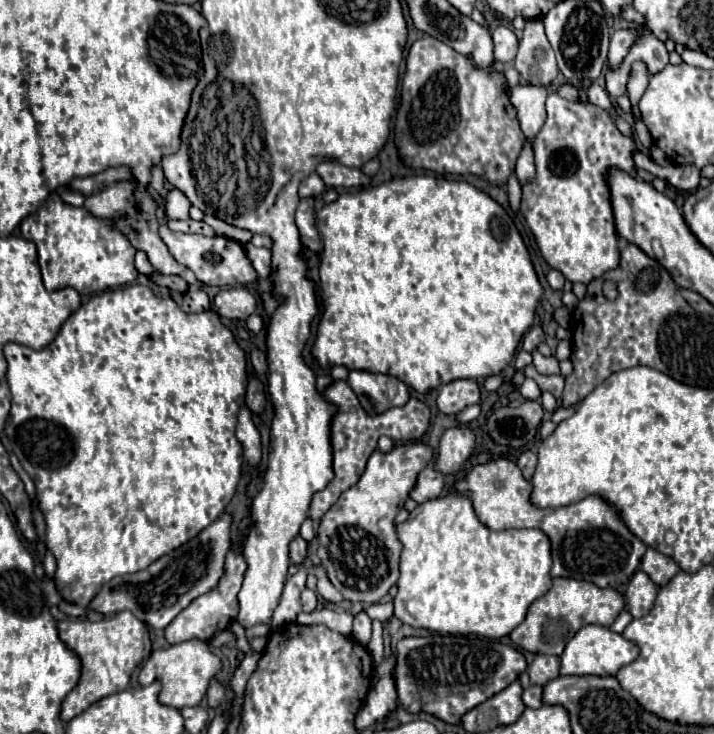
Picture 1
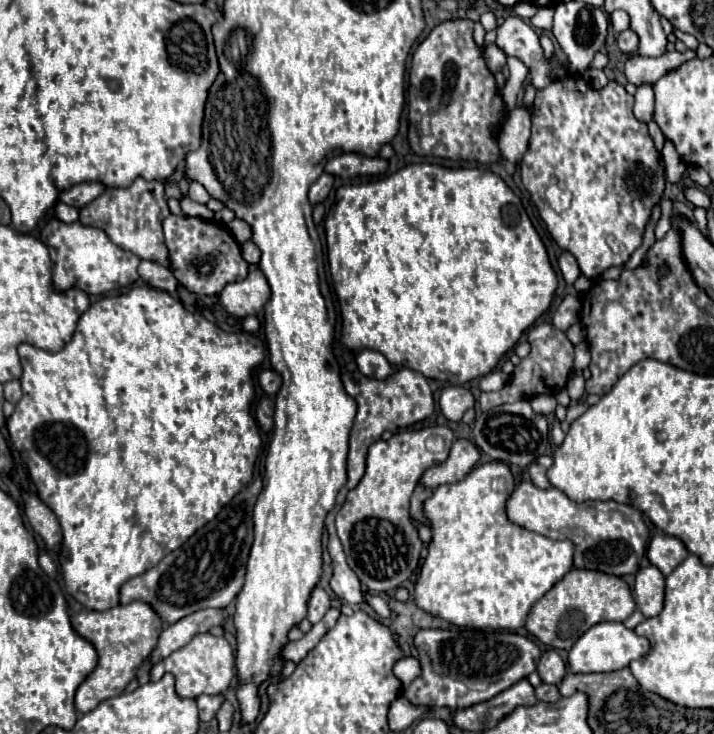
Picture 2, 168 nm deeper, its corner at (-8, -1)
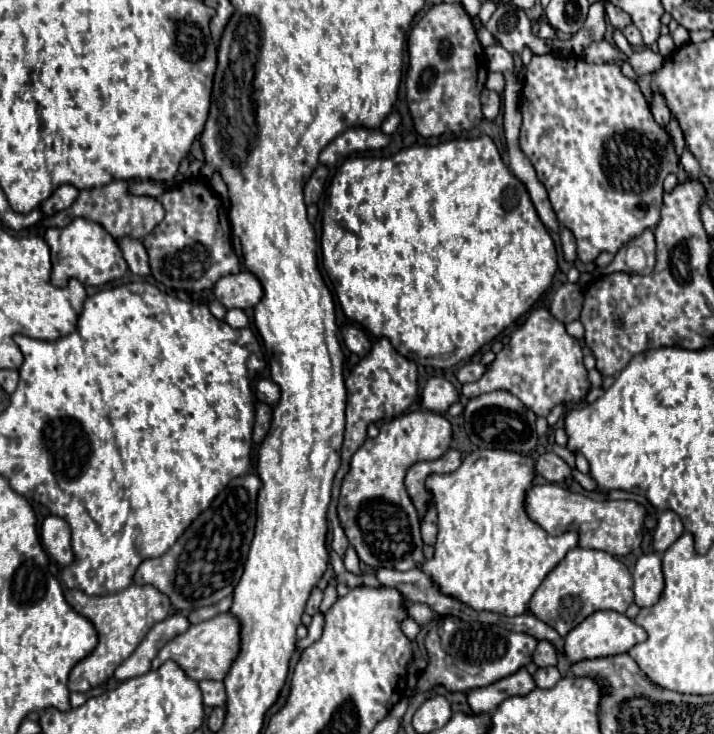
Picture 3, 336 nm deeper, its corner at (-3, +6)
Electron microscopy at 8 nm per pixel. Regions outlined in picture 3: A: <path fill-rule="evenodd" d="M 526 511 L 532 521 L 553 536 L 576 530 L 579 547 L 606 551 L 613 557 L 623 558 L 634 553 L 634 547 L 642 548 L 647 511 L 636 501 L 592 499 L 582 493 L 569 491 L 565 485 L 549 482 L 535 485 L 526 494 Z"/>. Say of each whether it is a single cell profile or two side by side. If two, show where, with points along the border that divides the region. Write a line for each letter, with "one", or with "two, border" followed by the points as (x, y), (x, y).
A: one

